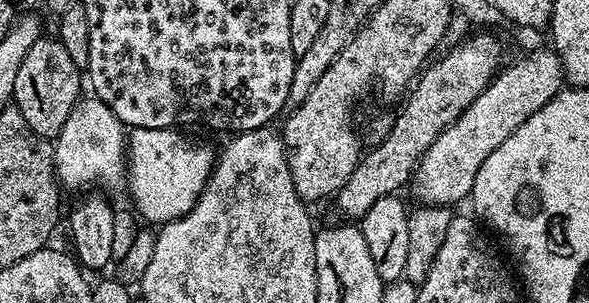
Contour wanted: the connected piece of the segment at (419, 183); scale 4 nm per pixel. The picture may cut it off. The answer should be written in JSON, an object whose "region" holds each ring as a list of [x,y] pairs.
{"region":[[[550,48],[534,50],[505,70],[506,67],[458,119],[436,136],[432,148],[428,148],[418,161],[412,175],[412,187],[419,203],[450,208],[461,198],[469,199],[480,164],[484,164],[484,160],[488,160],[488,156],[492,156],[492,152],[496,152],[528,116],[540,112],[540,108],[555,98],[564,86],[562,62]]]}

